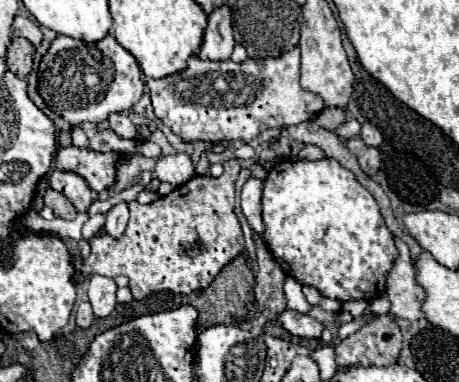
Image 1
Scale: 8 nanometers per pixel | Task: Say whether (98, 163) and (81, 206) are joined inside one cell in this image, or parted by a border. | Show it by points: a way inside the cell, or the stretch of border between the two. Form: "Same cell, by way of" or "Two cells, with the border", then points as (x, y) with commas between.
Two cells, with the border (57, 169), (62, 172), (74, 172), (74, 174), (82, 176), (95, 194)

